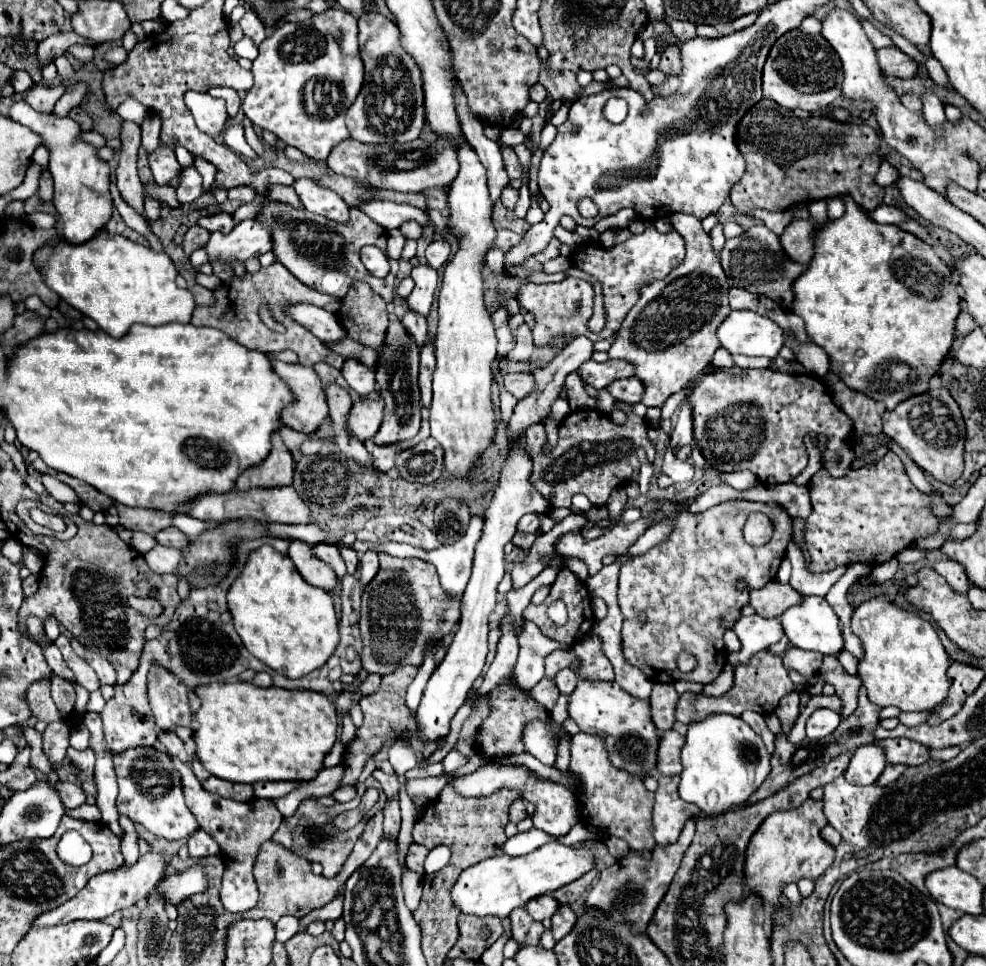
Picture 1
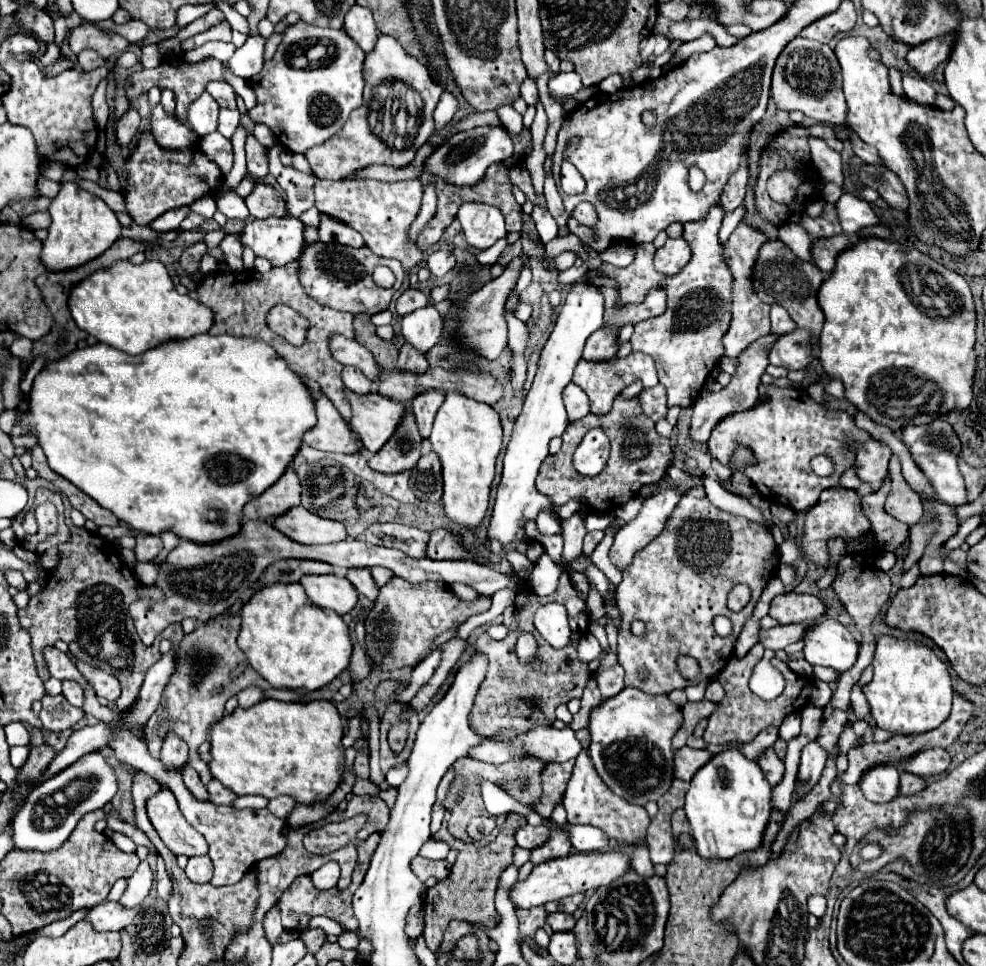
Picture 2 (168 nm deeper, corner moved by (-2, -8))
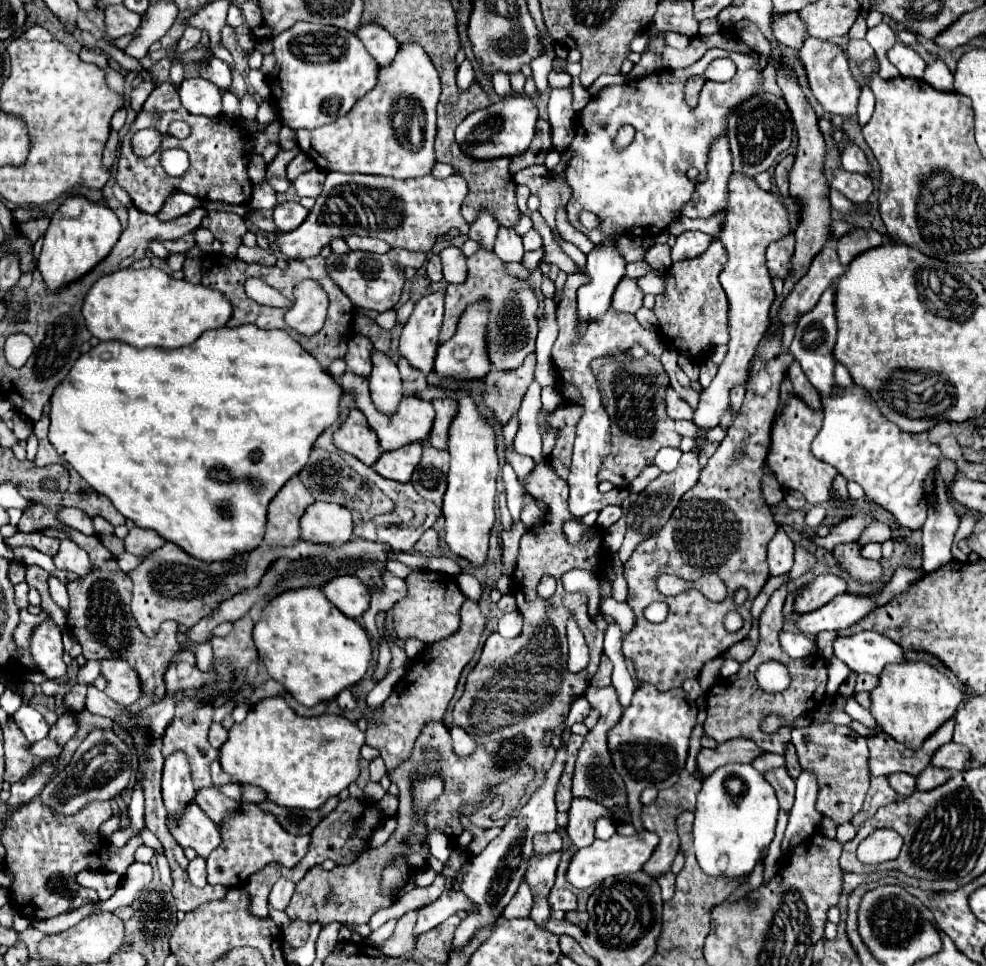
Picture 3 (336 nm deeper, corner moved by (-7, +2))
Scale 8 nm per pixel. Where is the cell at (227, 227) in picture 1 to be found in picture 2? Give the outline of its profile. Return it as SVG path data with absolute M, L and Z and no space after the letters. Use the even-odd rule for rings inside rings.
M225 236L223 242L219 244L219 248L223 250L225 254L225 260L229 264L231 270L235 272L241 272L243 270L243 260L241 260L241 252L243 252L243 246L239 244L239 240L235 236Z

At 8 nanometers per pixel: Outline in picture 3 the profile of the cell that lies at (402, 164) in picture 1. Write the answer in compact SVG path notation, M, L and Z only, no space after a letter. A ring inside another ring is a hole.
M506 96L490 104L484 110L468 114L456 128L456 142L460 144L464 156L474 160L494 160L502 156L516 156L528 150L534 136L534 126L538 120L538 110L534 102L526 96Z

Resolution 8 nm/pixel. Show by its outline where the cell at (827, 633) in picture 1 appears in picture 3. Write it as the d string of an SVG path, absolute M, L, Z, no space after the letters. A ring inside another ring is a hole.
M860 632L860 634L852 634L852 636L836 636L832 648L834 648L834 656L838 660L842 660L844 664L848 664L850 670L868 672L868 674L876 674L876 676L880 676L880 672L886 664L904 660L902 648L878 632Z

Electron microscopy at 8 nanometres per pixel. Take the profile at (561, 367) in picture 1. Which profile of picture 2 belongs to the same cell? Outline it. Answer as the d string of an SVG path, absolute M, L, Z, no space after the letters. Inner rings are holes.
M599 328L595 334L589 336L583 358L585 360L605 360L605 358L613 358L617 352L619 352L619 330Z

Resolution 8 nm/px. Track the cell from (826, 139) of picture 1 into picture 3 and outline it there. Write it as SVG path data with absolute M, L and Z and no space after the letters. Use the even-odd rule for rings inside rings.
M788 154L786 158L782 158L774 170L774 184L778 188L778 192L786 198L788 196L788 180L786 180L786 172L788 172L788 166L792 166L794 158Z

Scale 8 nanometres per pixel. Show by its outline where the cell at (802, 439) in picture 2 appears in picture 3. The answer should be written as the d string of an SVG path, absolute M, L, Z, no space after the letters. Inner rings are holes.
M792 396L788 398L788 402L784 402L780 418L774 418L772 422L772 446L768 468L776 474L776 480L784 490L802 492L810 504L822 504L828 500L828 490L832 486L834 476L838 474L834 466L820 462L810 450L810 444L822 426L822 418L824 418L822 408L814 410L806 402L802 402L800 396Z

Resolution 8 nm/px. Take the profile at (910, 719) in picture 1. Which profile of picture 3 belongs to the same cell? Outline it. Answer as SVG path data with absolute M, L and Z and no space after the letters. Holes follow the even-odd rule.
M890 774L888 776L888 784L902 798L910 796L916 790L916 778L910 776L910 774Z

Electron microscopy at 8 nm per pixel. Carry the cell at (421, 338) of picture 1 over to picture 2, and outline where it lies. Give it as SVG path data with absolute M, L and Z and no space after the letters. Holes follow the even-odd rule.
M403 344L395 368L397 370L403 370L403 372L423 374L423 372L427 372L429 364L427 364L427 358L425 356L419 356L419 352L415 352L415 348L411 348L409 344Z

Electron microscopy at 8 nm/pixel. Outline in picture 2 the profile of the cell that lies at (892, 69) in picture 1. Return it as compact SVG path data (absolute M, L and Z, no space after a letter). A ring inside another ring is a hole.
M945 34L945 36L939 36L939 38L927 40L927 42L923 42L921 46L915 46L915 48L909 50L907 62L909 62L921 76L927 76L927 74L931 74L939 64L943 64L943 62L949 58L951 48L953 48L953 42L955 42L955 36L953 36L953 34Z

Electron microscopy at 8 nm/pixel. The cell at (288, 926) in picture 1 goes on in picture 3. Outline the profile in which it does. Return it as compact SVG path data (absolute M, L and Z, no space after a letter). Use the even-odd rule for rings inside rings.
M436 876L436 880L434 880L430 886L410 890L410 892L404 894L396 904L392 904L392 906L388 906L388 908L384 908L384 910L378 910L378 912L370 918L370 922L368 922L370 930L380 928L380 926L382 926L384 922L388 922L390 918L400 918L402 914L406 914L406 912L410 912L410 910L420 910L420 908L424 908L426 904L432 904L434 900L440 898L440 894L442 894L442 890L444 890L444 884L446 884L446 878L444 878L444 876Z

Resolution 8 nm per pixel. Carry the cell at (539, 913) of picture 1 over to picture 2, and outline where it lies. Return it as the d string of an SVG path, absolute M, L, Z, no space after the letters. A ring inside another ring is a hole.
M555 912L555 914L547 916L547 924L551 924L553 932L569 932L575 926L575 918L567 916L563 912Z

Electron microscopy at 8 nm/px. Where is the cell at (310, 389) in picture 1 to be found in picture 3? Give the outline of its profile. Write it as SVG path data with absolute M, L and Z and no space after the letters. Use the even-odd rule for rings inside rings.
M358 408L348 412L348 418L334 430L332 440L338 450L354 454L368 466L372 466L372 462L382 454L376 432L370 432L368 422Z

